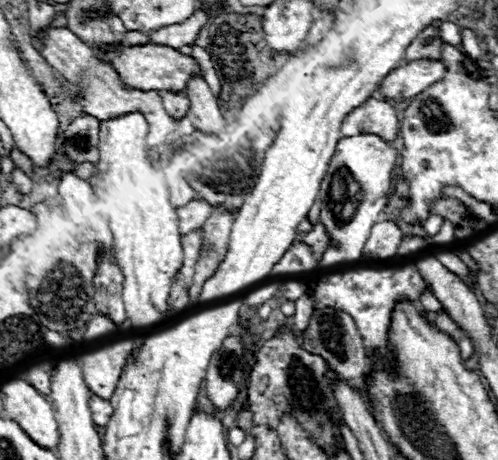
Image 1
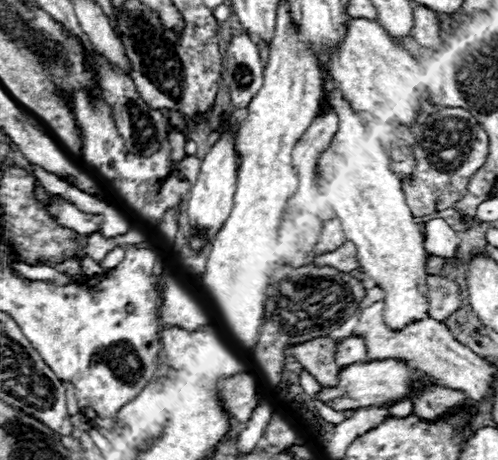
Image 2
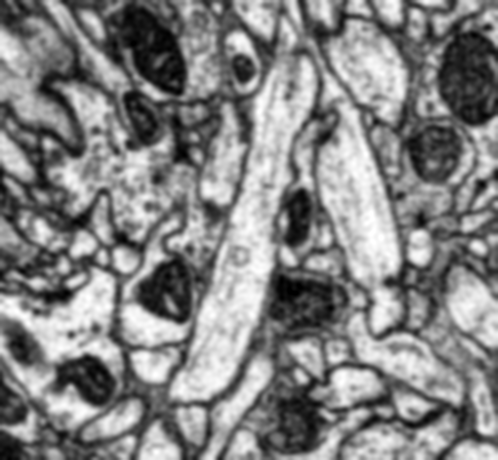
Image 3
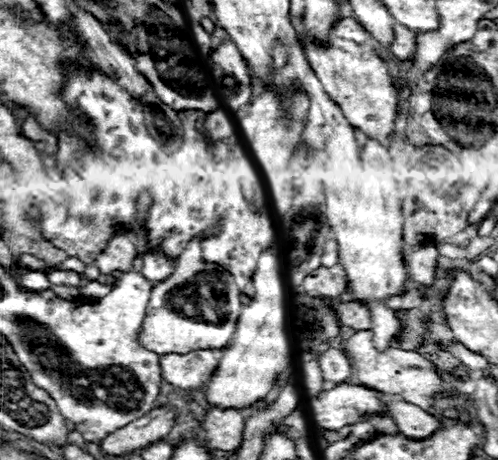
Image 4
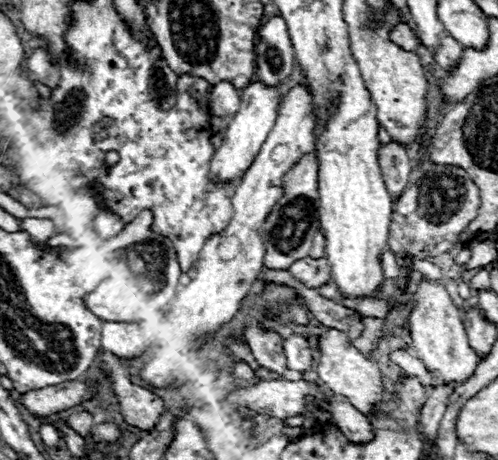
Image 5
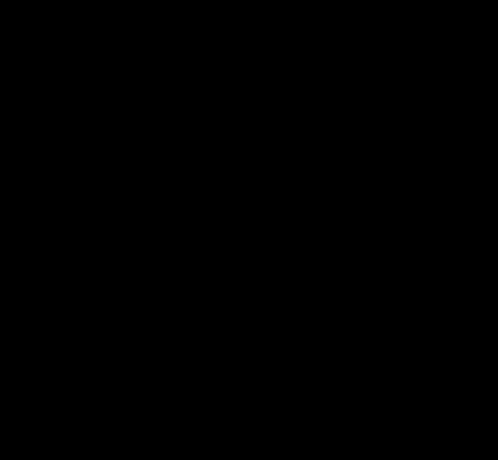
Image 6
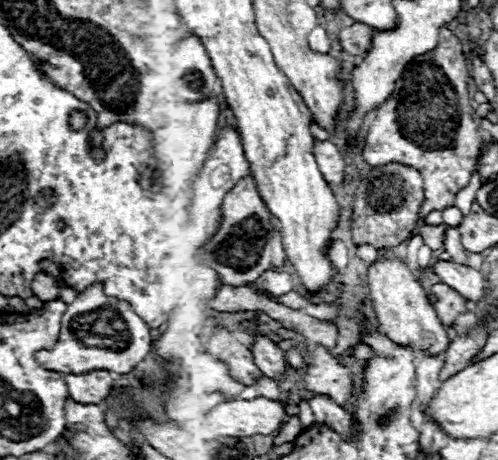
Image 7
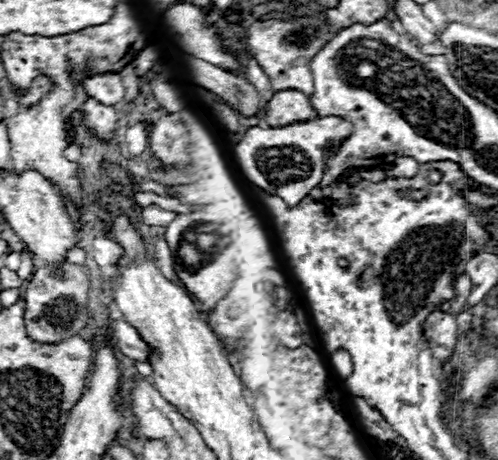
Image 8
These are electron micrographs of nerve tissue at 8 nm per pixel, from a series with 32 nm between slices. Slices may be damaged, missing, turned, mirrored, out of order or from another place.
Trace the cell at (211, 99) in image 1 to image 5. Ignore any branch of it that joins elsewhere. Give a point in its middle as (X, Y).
(268, 347)

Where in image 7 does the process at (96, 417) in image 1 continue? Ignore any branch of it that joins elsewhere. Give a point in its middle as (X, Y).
(318, 39)

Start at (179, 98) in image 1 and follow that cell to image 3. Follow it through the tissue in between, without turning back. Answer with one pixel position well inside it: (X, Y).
(337, 351)

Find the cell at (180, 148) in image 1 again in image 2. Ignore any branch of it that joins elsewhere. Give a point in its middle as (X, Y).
(307, 304)

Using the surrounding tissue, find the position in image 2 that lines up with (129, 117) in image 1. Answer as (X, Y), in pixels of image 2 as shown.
(404, 326)

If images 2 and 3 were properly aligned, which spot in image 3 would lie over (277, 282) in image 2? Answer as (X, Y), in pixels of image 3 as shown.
(276, 280)

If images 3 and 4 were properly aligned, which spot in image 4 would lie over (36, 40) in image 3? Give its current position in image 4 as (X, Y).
(61, 46)

